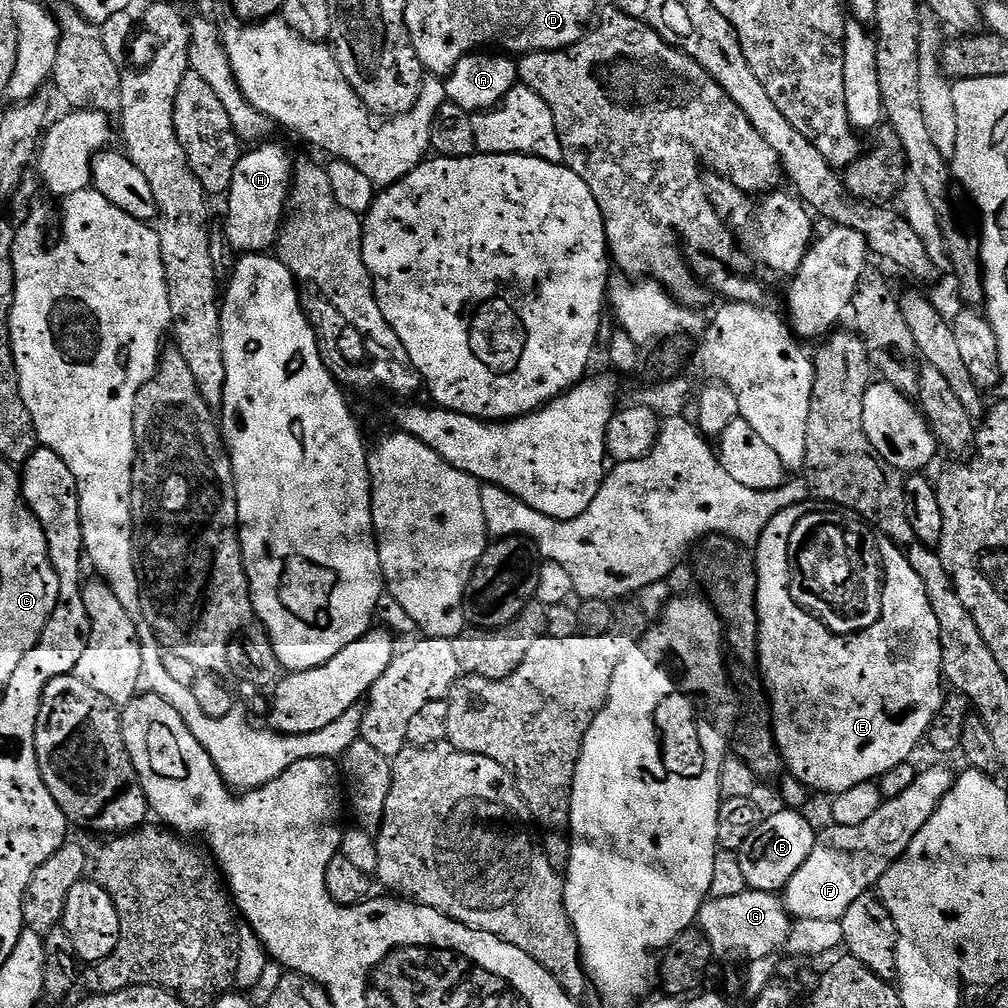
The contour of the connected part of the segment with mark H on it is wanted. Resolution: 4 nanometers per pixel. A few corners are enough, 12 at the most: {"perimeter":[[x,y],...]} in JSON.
{"perimeter":[[282,145],[245,151],[226,193],[236,254],[267,253],[294,164]]}

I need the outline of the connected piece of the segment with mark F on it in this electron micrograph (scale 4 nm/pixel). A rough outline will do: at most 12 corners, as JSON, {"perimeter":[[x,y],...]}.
{"perimeter":[[928,768],[862,826],[828,826],[782,889],[796,920],[841,921],[952,789]]}

